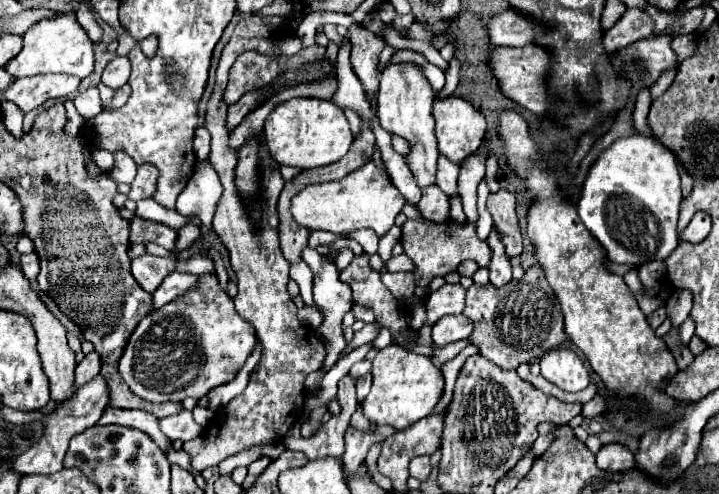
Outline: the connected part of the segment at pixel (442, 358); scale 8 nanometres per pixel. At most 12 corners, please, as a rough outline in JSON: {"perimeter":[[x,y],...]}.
{"perimeter":[[469,339],[452,342],[440,348],[432,348],[433,364],[442,365],[458,355]]}

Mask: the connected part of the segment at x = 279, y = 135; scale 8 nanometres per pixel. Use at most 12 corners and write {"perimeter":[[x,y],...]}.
{"perimeter":[[292,98],[266,118],[280,166],[338,162],[354,140],[344,110]]}

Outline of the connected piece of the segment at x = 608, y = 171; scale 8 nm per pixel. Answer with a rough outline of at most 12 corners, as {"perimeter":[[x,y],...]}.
{"perimeter":[[618,138],[576,208],[612,262],[678,246],[680,174],[654,138]]}

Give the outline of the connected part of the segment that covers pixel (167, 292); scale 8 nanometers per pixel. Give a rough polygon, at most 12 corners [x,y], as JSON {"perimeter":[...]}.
{"perimeter":[[168,274],[152,294],[152,308],[162,308],[192,288],[198,276]]}

